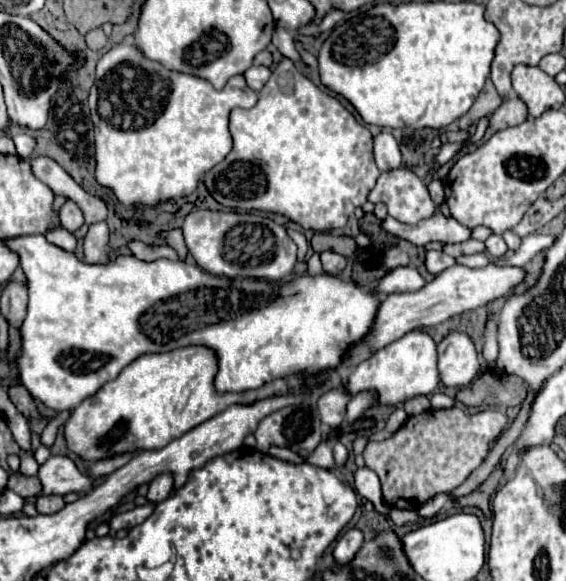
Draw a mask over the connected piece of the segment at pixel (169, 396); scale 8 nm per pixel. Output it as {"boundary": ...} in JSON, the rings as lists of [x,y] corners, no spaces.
{"boundary":[[[181,347],[169,353],[141,355],[127,365],[117,379],[107,381],[93,397],[71,411],[65,423],[67,449],[85,463],[111,459],[123,453],[155,451],[233,403],[253,405],[261,399],[287,395],[289,391],[287,381],[277,379],[255,391],[221,395],[213,387],[215,373],[217,359],[207,347]]]}

